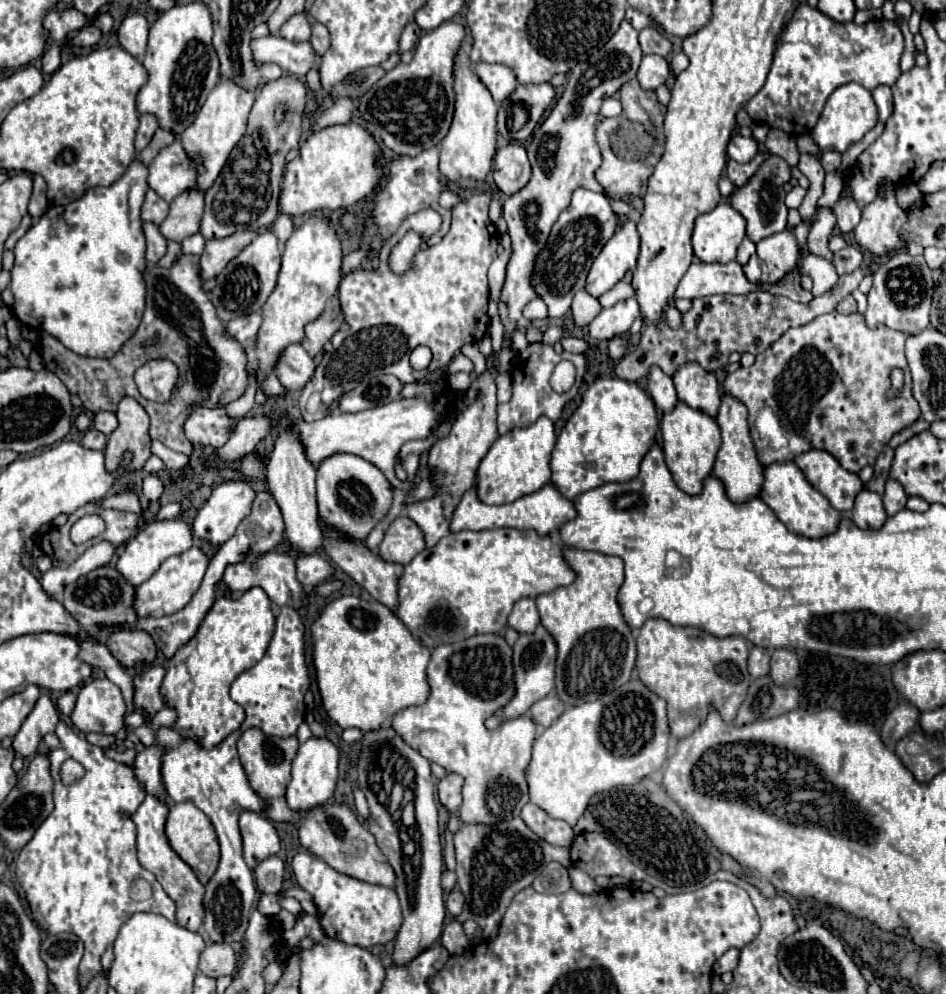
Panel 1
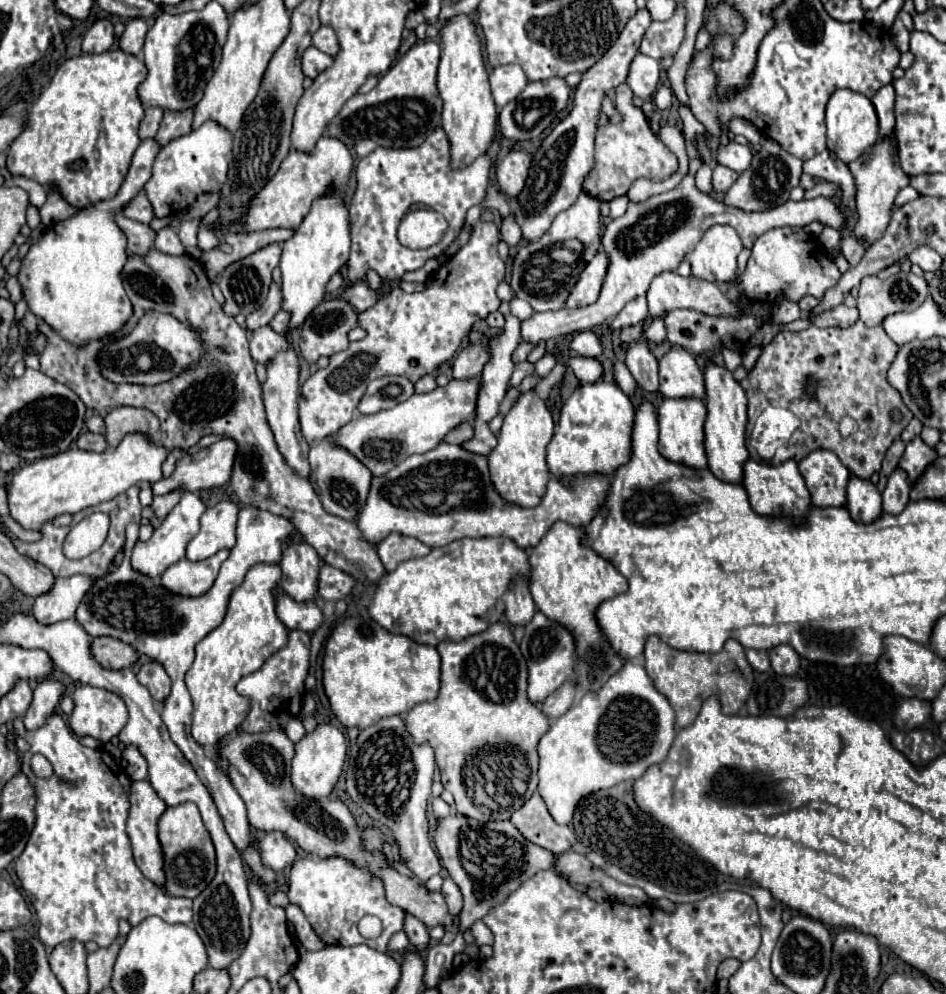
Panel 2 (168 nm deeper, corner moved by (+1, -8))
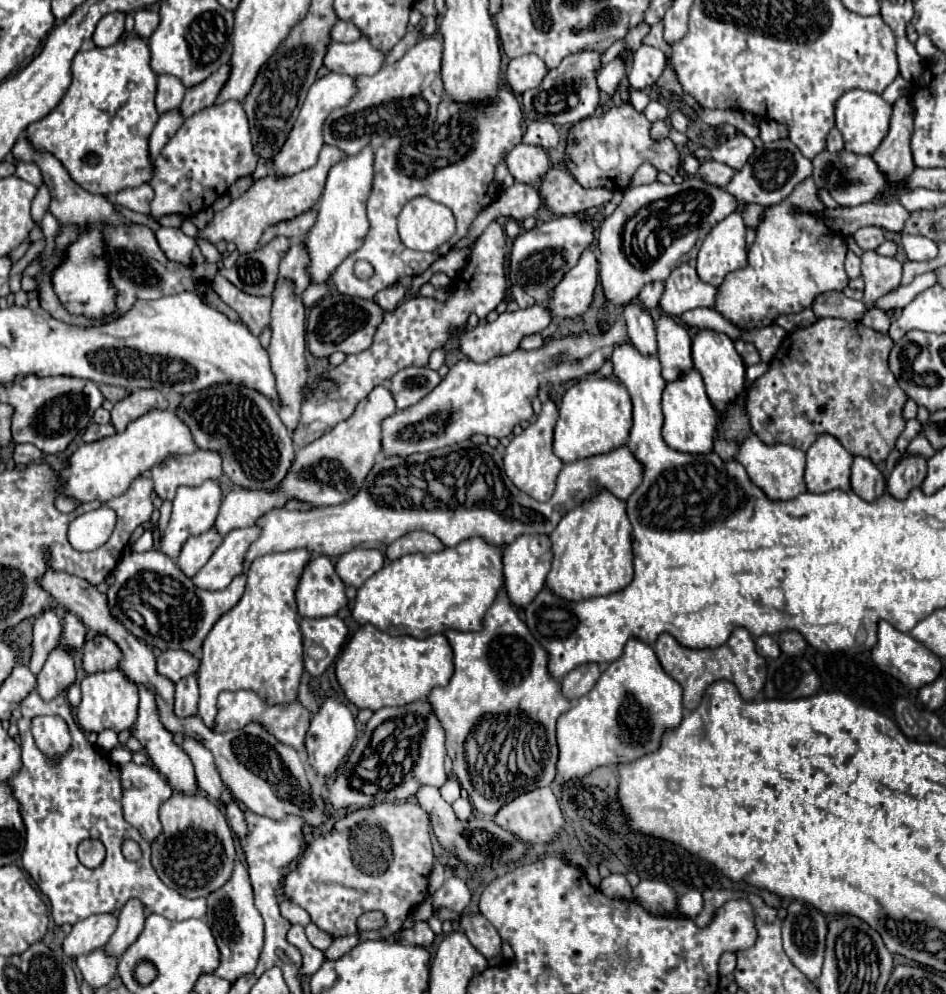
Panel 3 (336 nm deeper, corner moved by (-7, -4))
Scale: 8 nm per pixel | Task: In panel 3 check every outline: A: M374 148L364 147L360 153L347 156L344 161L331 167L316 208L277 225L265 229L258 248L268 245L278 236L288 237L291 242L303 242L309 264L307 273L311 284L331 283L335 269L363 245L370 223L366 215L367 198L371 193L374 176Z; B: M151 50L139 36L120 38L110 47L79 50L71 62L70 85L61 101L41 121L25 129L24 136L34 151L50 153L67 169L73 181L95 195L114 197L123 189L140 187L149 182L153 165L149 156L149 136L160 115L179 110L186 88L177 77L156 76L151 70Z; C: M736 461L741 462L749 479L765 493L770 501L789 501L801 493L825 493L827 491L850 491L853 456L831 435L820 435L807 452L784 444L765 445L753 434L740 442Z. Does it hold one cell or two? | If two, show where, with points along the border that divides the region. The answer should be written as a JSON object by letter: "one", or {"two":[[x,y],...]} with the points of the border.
{"A":{"two":[[316,208],[316,219],[303,237],[303,241]]},"B":{"two":[[157,76],[153,102],[159,115]]},"C":{"two":[[806,452],[803,475],[807,491]]}}

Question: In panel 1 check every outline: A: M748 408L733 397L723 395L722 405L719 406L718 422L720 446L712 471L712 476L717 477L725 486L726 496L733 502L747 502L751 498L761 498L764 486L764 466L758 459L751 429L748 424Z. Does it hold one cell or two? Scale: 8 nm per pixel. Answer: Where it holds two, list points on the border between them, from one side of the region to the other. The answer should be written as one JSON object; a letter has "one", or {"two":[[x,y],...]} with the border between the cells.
{"A":"one"}

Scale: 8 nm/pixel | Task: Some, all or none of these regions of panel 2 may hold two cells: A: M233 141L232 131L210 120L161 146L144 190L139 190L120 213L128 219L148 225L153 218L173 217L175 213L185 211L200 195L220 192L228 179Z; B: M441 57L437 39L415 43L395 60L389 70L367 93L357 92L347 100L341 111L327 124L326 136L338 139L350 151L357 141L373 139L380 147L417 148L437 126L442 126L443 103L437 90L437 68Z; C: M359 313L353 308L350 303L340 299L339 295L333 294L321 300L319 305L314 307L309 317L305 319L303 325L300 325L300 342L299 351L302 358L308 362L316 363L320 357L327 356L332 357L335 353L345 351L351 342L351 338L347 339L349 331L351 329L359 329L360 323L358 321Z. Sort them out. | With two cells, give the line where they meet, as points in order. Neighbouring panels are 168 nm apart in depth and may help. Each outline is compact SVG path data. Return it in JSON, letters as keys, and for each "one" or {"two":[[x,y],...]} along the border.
{"A":{"two":[[144,189],[149,203],[154,217]]},"B":"one","C":"one"}

